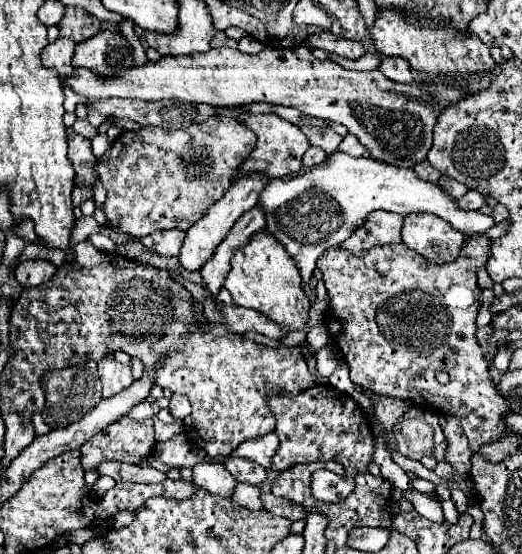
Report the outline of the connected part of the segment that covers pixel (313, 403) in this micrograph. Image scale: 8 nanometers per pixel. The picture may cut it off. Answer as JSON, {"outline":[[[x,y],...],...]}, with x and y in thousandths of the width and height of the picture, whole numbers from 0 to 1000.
{"outline":[[[611,693],[603,700],[573,708],[569,715],[519,715],[511,726],[531,755],[527,783],[534,787],[534,809],[519,830],[519,848],[538,852],[561,838],[638,830],[661,841],[665,859],[703,852],[703,841],[715,830],[711,755],[672,715],[649,708],[646,700],[634,700],[630,693]]]}

